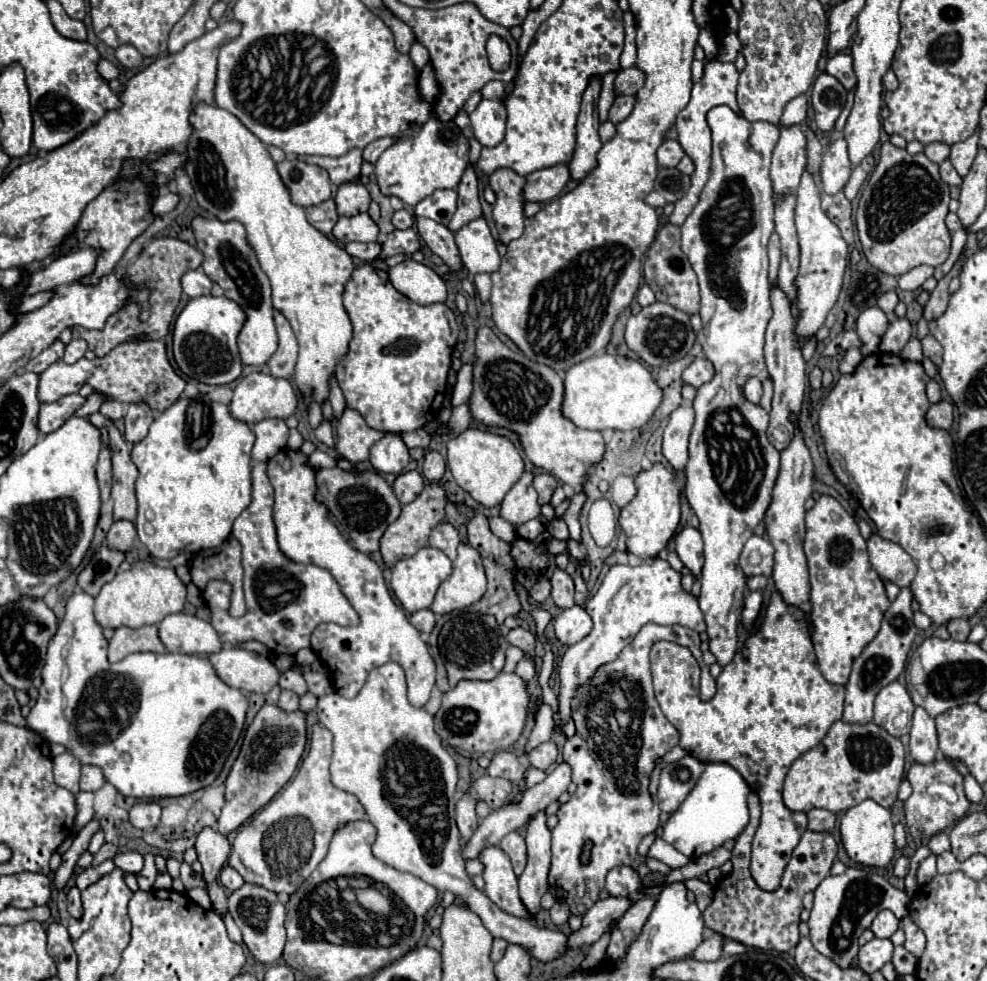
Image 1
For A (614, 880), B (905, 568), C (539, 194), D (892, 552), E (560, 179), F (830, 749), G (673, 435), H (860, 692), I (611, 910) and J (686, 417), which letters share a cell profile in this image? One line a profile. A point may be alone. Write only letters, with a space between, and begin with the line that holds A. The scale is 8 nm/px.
A
B D
C E
F
G J
H
I

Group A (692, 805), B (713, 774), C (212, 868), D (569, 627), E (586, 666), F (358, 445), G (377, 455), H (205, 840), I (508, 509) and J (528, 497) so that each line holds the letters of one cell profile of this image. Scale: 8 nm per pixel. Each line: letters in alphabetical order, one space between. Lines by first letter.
A B
C H
D
E
F
G
I J

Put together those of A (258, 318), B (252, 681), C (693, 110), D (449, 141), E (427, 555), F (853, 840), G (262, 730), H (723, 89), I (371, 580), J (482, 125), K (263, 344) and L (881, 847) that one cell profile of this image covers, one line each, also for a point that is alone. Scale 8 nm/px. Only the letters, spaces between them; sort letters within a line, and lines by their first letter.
A K
B
C H
D
E
F L
G
I
J

